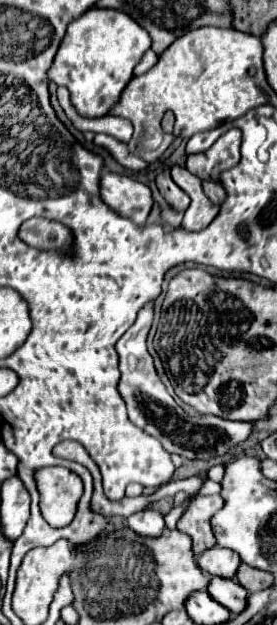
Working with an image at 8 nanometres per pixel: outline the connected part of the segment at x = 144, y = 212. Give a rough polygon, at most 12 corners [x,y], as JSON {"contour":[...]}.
{"contour":[[118,173],[102,177],[102,201],[118,215],[146,223],[148,185]]}

